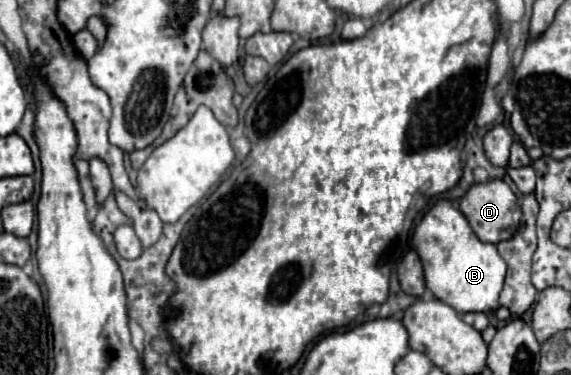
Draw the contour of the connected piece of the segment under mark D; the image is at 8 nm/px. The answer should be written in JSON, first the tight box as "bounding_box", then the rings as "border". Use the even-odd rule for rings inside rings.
{"bounding_box":[460,180,520,244],"border":[[[490,180],[486,184],[474,184],[464,198],[460,200],[460,212],[466,216],[470,228],[474,230],[474,234],[482,240],[482,242],[490,242],[490,244],[498,244],[502,240],[508,240],[516,234],[518,224],[520,224],[520,204],[516,194],[510,190],[510,186],[504,180]]]}

